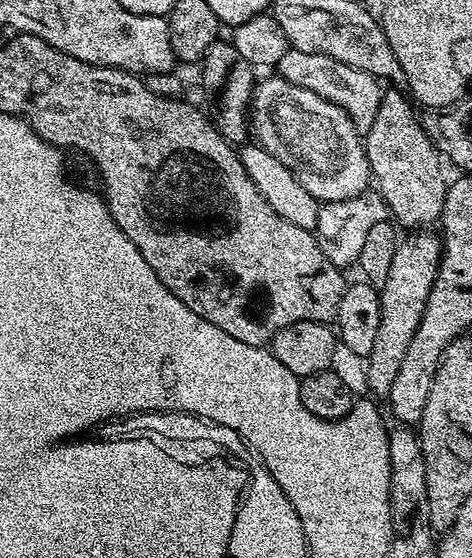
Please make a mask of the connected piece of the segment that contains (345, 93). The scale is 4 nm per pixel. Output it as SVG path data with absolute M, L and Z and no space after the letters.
M292 49L283 53L283 58L277 62L275 71L282 79L291 81L303 89L311 89L311 93L319 93L319 97L339 105L351 117L358 131L364 133L371 129L371 121L375 121L379 113L383 87L367 72L343 64L335 57L320 53L301 53Z

